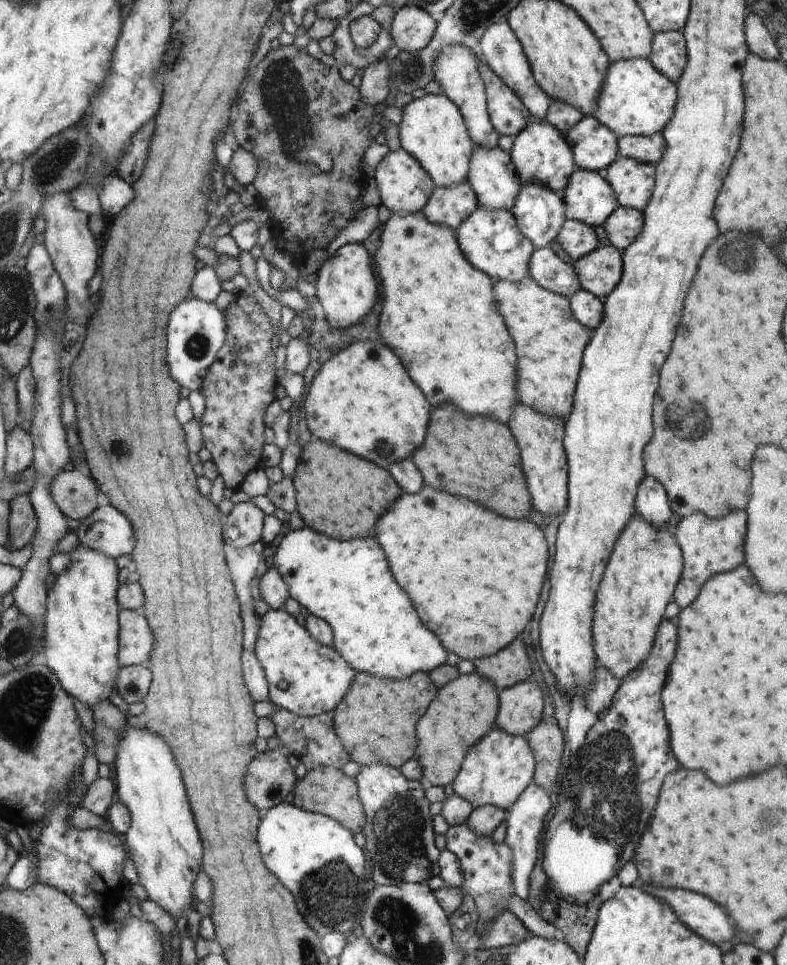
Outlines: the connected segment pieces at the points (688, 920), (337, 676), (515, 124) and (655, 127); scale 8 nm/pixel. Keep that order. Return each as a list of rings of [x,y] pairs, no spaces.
[[[639,881],[636,886],[640,885],[644,892],[652,894],[654,898],[668,902],[668,906],[676,912],[676,918],[680,918],[690,930],[700,934],[700,938],[708,938],[708,942],[735,942],[734,926],[730,924],[728,916],[724,914],[724,910],[720,906],[716,906],[710,898],[702,896],[702,894],[694,894],[694,892],[686,892],[686,890],[674,890],[674,888],[656,888],[650,884],[644,884]]]
[[[270,609],[261,618],[255,654],[270,684],[269,701],[278,708],[284,708],[302,717],[312,717],[334,711],[336,706],[339,706],[340,702],[347,697],[348,690],[351,690],[352,682],[355,681],[357,674],[333,646],[324,646],[323,643],[312,638],[310,632],[306,632],[304,626],[300,626],[288,612],[284,612],[284,609]]]
[[[485,63],[480,64],[480,74],[487,84],[487,111],[491,124],[498,134],[518,136],[528,126],[528,110],[522,100]]]
[[[626,58],[610,62],[594,117],[616,136],[652,136],[671,121],[677,101],[676,82],[657,72],[649,59]]]

